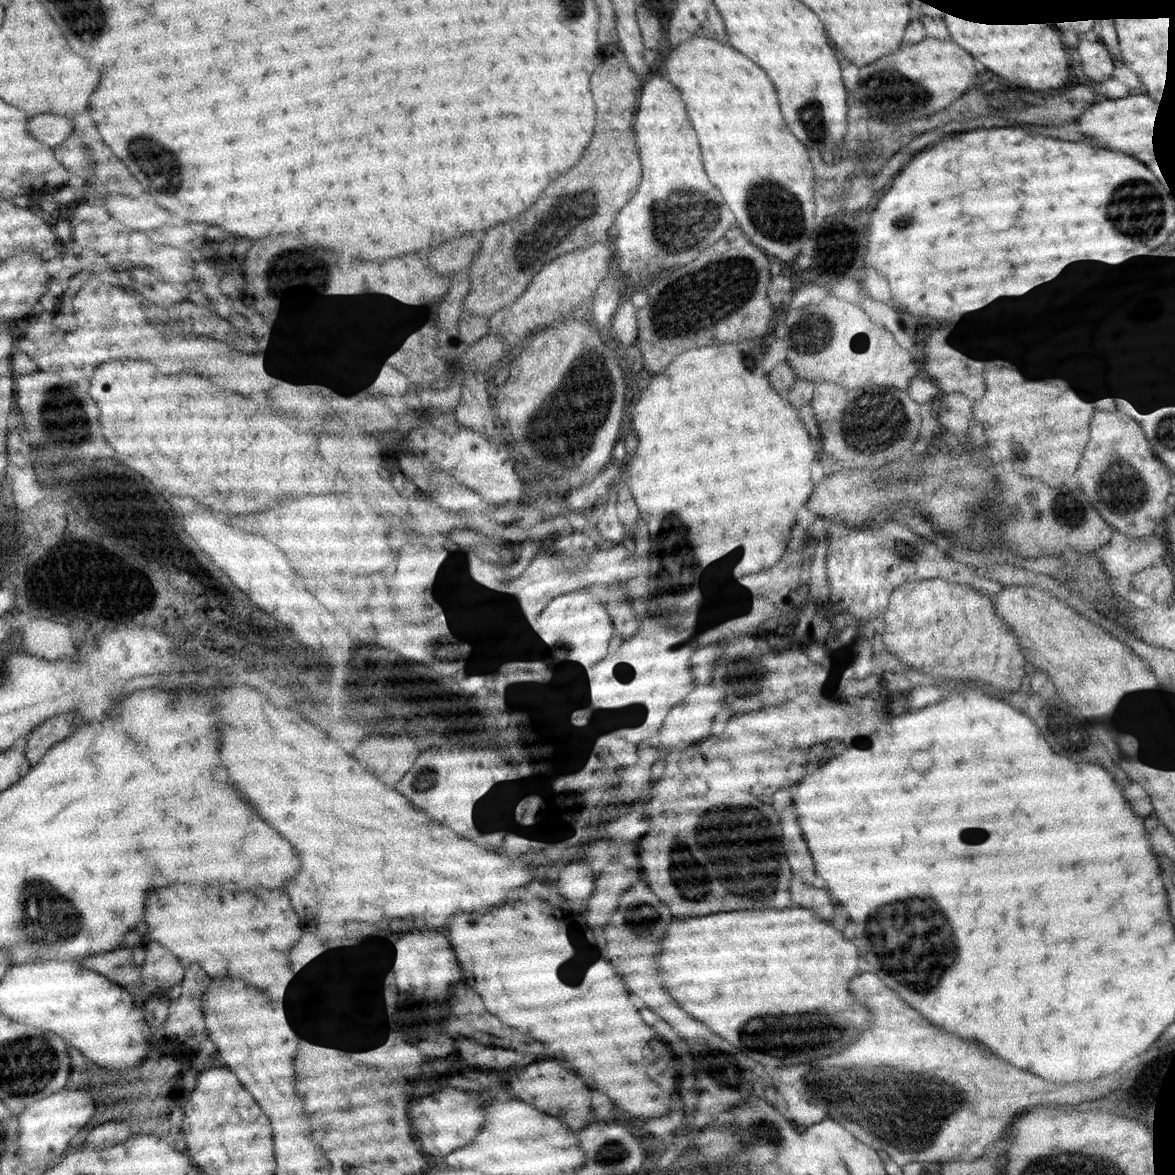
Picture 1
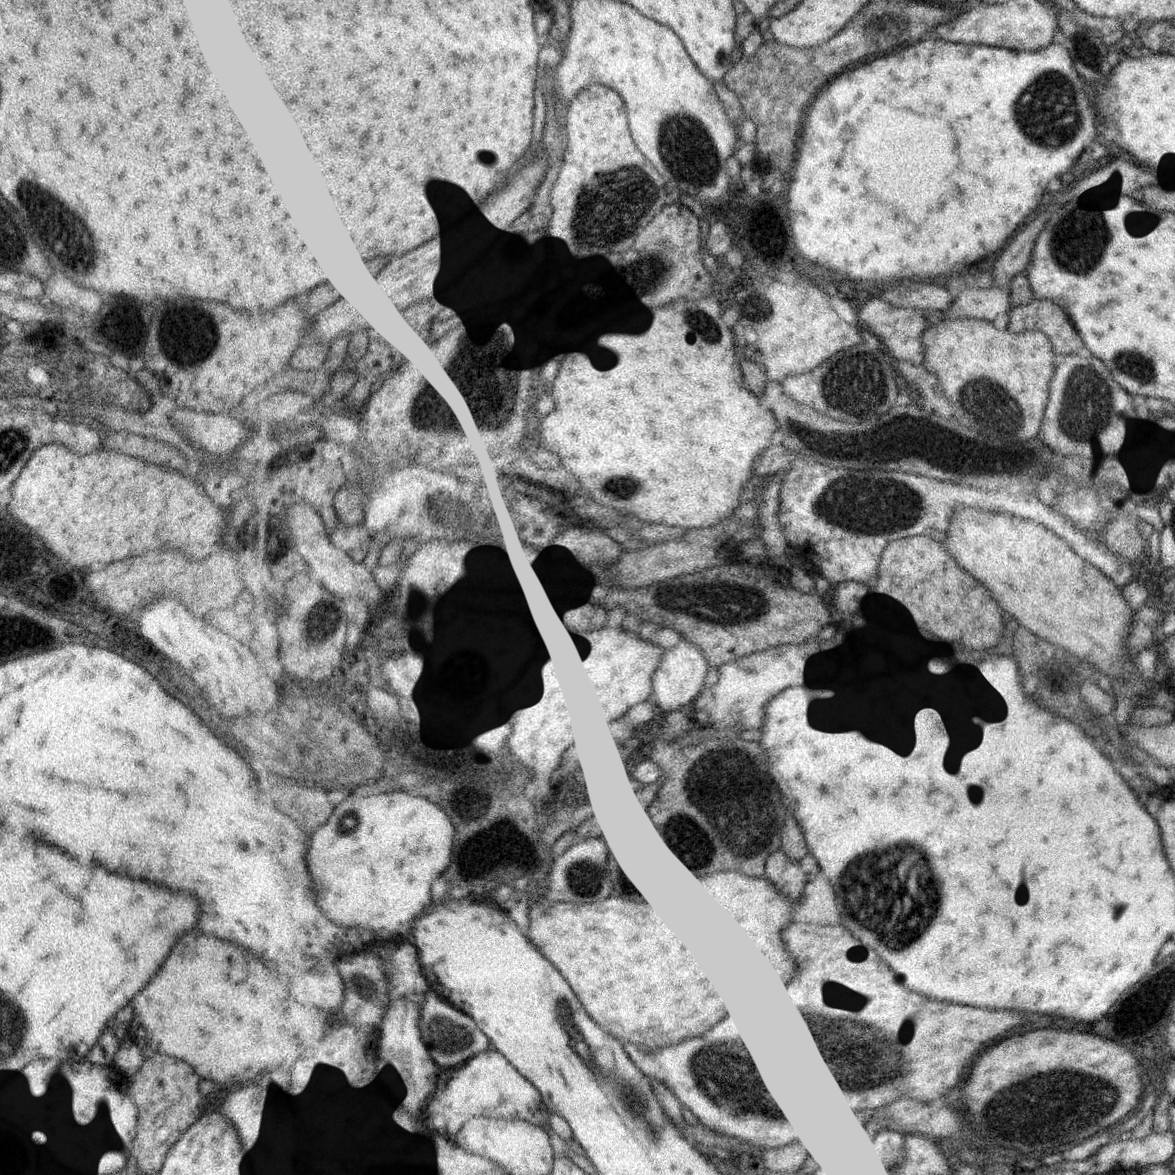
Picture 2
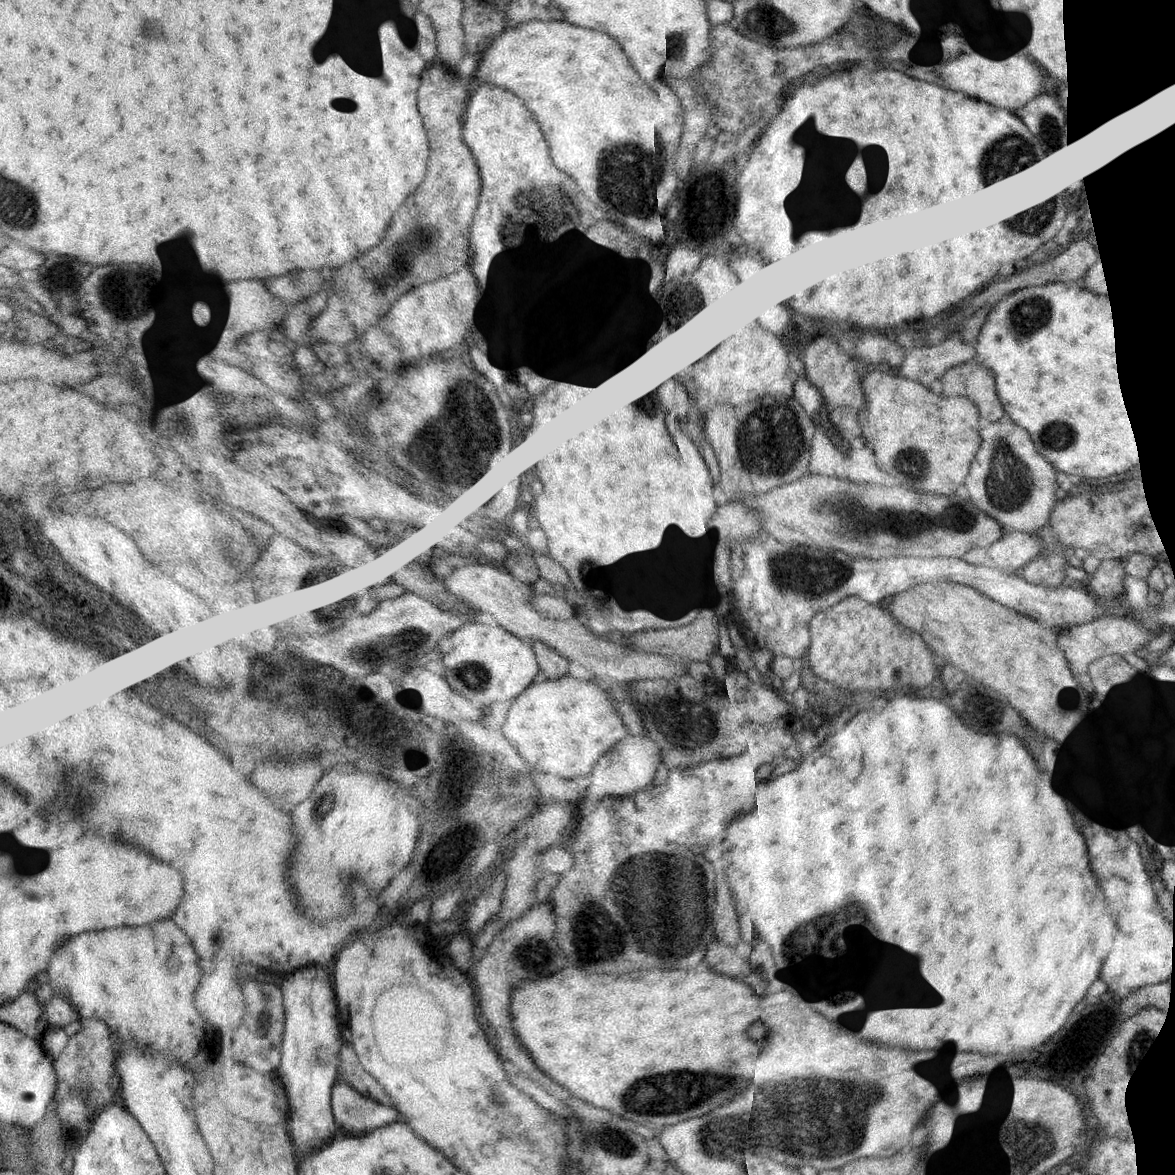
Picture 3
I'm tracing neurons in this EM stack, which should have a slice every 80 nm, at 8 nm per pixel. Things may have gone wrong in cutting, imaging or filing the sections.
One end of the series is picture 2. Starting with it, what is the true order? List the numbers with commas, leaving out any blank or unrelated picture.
2, 3, 1

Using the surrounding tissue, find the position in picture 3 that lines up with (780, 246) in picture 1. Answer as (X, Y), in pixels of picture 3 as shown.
(651, 229)

